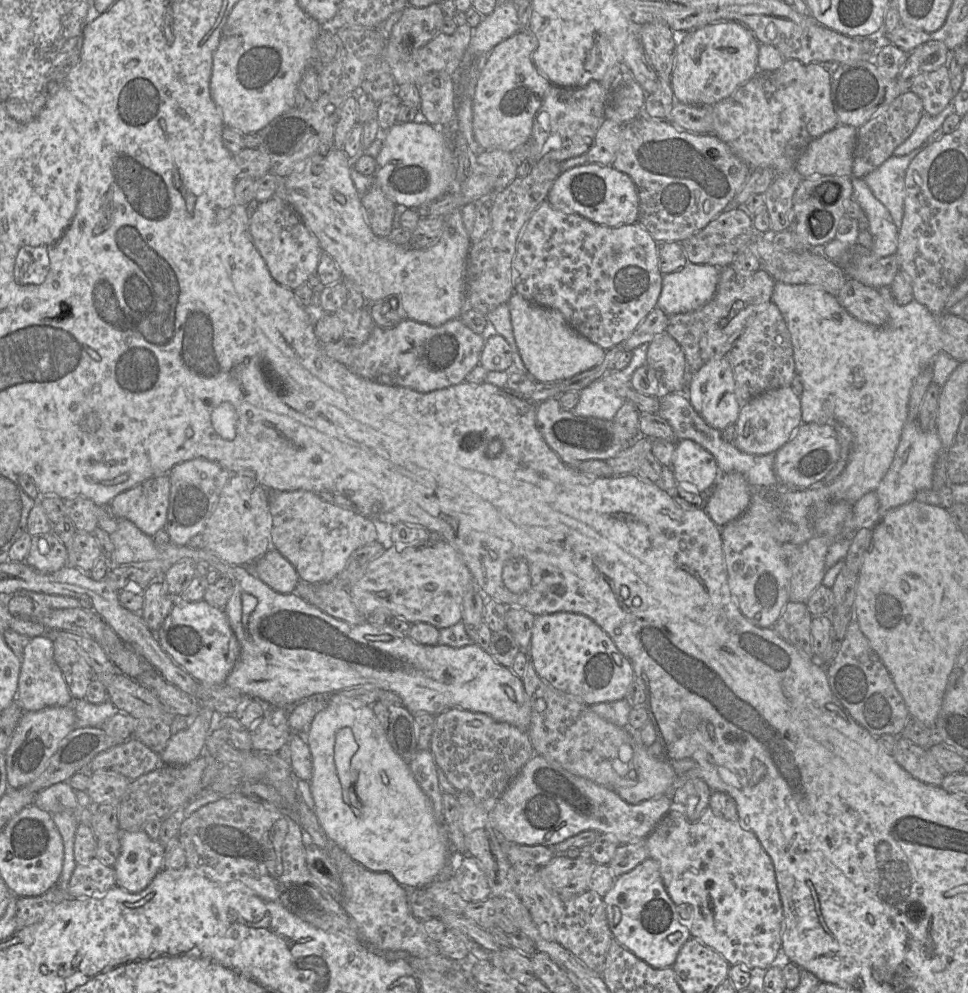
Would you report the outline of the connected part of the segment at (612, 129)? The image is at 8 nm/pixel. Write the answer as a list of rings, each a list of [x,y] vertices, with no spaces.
[[[605,119],[599,127],[591,148],[586,153],[588,163],[611,165],[619,149],[624,125]]]

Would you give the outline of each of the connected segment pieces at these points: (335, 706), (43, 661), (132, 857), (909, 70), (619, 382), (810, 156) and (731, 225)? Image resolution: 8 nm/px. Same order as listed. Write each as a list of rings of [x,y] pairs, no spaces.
[[[333,694],[328,699],[326,707],[315,715],[308,732],[307,744],[312,755],[313,770],[309,782],[315,803],[314,812],[322,830],[333,844],[342,848],[354,861],[365,868],[375,872],[386,872],[408,889],[425,886],[438,878],[449,878],[441,877],[450,867],[450,856],[453,855],[446,829],[435,815],[430,800],[413,777],[409,765],[392,749],[372,706],[364,705],[362,702],[347,698],[342,694]]]
[[[47,636],[30,638],[24,647],[18,678],[16,701],[23,711],[39,711],[51,706],[73,705],[73,698],[54,660],[53,640]]]
[[[143,829],[121,832],[119,837],[121,851],[113,866],[116,873],[116,885],[130,893],[140,893],[144,891],[164,869],[165,846],[163,846],[159,840],[151,839]]]
[[[928,41],[908,53],[907,60],[897,76],[900,93],[910,91],[910,86],[919,75],[947,65],[950,50],[941,41]]]
[[[649,343],[632,351],[630,363],[621,370],[611,370],[600,379],[580,391],[577,405],[571,410],[575,415],[613,420],[625,402],[618,395],[618,389],[631,386],[633,372],[646,364]]]
[[[838,125],[814,139],[802,152],[795,170],[802,178],[851,175],[857,129]]]
[[[729,206],[704,229],[682,242],[689,263],[723,268],[732,264],[738,253],[754,239],[752,215],[738,206]]]

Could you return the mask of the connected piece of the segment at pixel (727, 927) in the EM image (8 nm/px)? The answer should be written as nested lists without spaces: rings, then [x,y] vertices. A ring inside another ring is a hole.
[[[672,801],[672,809],[659,821],[653,831],[646,838],[646,841],[648,857],[658,862],[661,877],[666,885],[670,899],[676,906],[683,903],[688,903],[693,906],[693,921],[689,930],[691,937],[698,939],[706,946],[718,952],[730,965],[743,966],[750,972],[762,973],[770,966],[779,962],[782,956],[782,902],[777,888],[772,860],[751,830],[745,828],[738,819],[727,820],[721,817],[714,813],[710,807],[703,812],[697,821],[689,821],[686,819],[681,808],[673,806]]]

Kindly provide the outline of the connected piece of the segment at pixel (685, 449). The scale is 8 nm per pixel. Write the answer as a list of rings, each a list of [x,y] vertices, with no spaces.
[[[690,439],[677,440],[674,444],[671,468],[676,481],[700,494],[709,493],[719,478],[714,456]]]

